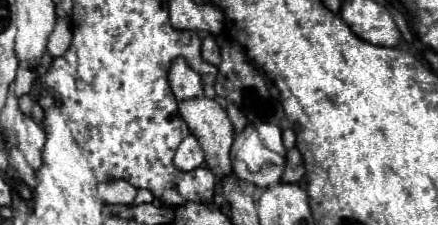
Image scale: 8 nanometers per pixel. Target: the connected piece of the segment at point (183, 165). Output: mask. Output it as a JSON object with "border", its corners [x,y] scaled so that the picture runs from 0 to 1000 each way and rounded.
{"border":[[[427,600],[413,627],[413,644],[400,671],[395,724],[413,760],[436,760],[436,751],[450,751],[463,733],[463,662],[459,662],[445,600]]]}

